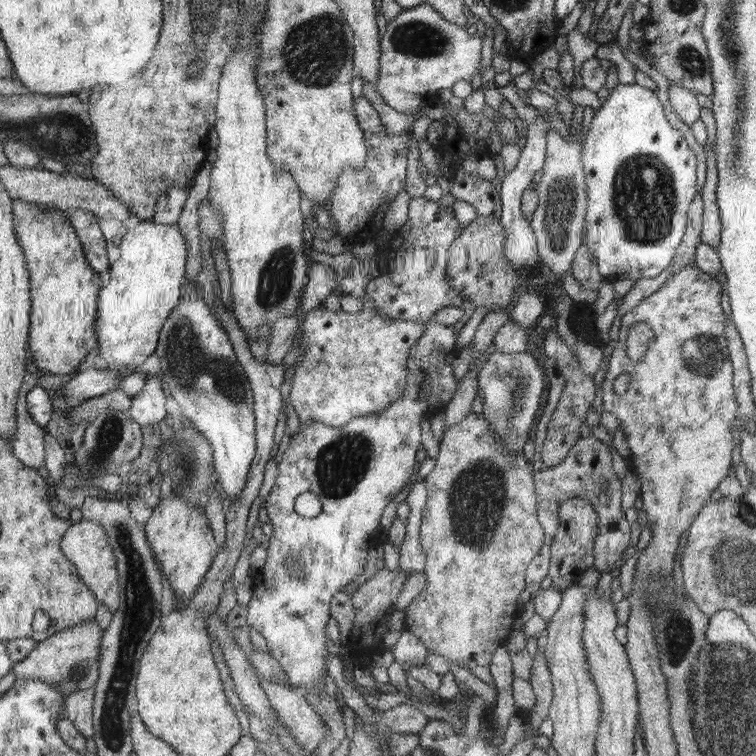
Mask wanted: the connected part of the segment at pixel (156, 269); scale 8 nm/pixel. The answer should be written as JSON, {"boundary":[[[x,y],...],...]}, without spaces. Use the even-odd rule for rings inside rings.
{"boundary":[[[142,221],[121,238],[118,242],[120,257],[110,264],[110,282],[101,288],[98,298],[97,316],[97,339],[98,354],[107,362],[106,368],[114,373],[118,373],[118,386],[130,374],[140,372],[142,364],[146,358],[156,350],[156,344],[160,340],[161,330],[172,312],[172,308],[177,308],[180,303],[180,296],[183,296],[182,280],[186,278],[186,258],[188,258],[188,248],[186,240],[180,234],[178,223],[166,224],[152,221]]]}

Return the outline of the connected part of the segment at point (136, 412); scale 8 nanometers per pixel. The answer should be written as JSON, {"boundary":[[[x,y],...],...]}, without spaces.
{"boundary":[[[148,374],[140,394],[134,396],[130,406],[132,420],[141,426],[162,422],[166,418],[166,394],[162,388],[162,374]]]}

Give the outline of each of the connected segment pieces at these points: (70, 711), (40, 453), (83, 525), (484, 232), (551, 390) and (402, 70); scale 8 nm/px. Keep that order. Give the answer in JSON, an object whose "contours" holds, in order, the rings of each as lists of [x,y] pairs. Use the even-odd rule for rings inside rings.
{"contours":[[[[94,687],[79,690],[65,697],[63,715],[70,719],[74,726],[86,738],[92,738],[92,704],[94,704]]],[[[31,373],[26,374],[25,384],[22,386],[21,396],[17,405],[17,418],[19,424],[17,436],[14,436],[11,445],[14,454],[27,467],[38,470],[45,462],[44,436],[46,434],[43,427],[36,424],[28,412],[26,396],[28,392],[37,385],[36,379]]],[[[81,519],[65,534],[64,540],[61,542],[61,549],[66,558],[77,568],[78,575],[84,580],[86,586],[93,590],[97,602],[102,601],[110,611],[120,608],[120,575],[117,558],[113,553],[113,547],[109,544],[109,536],[106,535],[105,528],[98,522]]],[[[478,216],[462,230],[461,236],[453,242],[449,251],[450,286],[474,306],[486,305],[490,307],[490,311],[510,306],[510,302],[514,300],[514,288],[520,286],[522,278],[518,272],[514,272],[516,267],[506,255],[506,232],[500,217]]],[[[548,355],[544,359],[544,372],[546,372],[546,378],[548,378],[548,400],[543,412],[540,413],[533,426],[531,436],[535,444],[533,459],[534,470],[536,471],[537,494],[539,495],[538,515],[546,538],[544,538],[544,547],[540,550],[540,554],[532,560],[530,568],[526,570],[526,590],[530,592],[532,599],[540,590],[542,581],[549,574],[551,543],[558,528],[557,509],[566,499],[579,497],[589,500],[598,516],[594,547],[594,569],[601,574],[610,573],[613,569],[618,568],[618,561],[624,558],[626,550],[631,546],[631,525],[626,520],[621,504],[621,497],[623,496],[621,491],[622,481],[618,479],[616,471],[612,469],[613,458],[608,445],[602,443],[593,435],[578,438],[576,450],[570,452],[559,466],[549,467],[542,462],[540,455],[547,434],[547,426],[566,384],[566,379],[558,368],[556,360]]],[[[430,4],[402,10],[387,24],[382,38],[380,77],[376,89],[394,110],[416,114],[436,92],[452,89],[460,80],[472,81],[476,70],[481,68],[482,46],[479,32],[450,23]]]]}

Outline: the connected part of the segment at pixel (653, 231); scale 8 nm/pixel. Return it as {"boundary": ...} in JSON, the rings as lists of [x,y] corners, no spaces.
{"boundary":[[[620,83],[605,99],[602,107],[595,111],[590,129],[581,141],[588,194],[584,223],[588,237],[583,240],[590,250],[594,250],[594,260],[605,279],[654,278],[672,262],[685,238],[686,212],[696,197],[696,156],[682,138],[682,132],[668,124],[662,104],[652,90],[637,83]]]}

